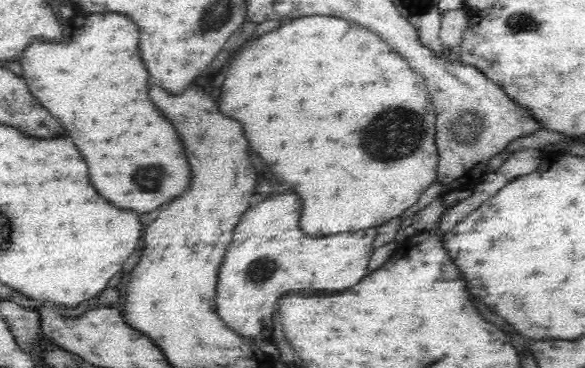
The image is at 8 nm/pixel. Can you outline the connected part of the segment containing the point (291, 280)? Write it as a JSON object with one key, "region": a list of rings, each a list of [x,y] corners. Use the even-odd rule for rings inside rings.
{"region":[[[295,193],[269,197],[245,213],[235,229],[235,237],[227,249],[219,271],[217,311],[223,321],[243,337],[267,339],[271,335],[273,303],[287,291],[297,289],[347,289],[365,277],[365,265],[373,251],[375,229],[355,233],[339,233],[329,237],[309,237],[295,223],[299,209],[287,201],[299,201]],[[287,205],[287,207],[279,207]],[[251,270],[259,277],[251,277]]]}

